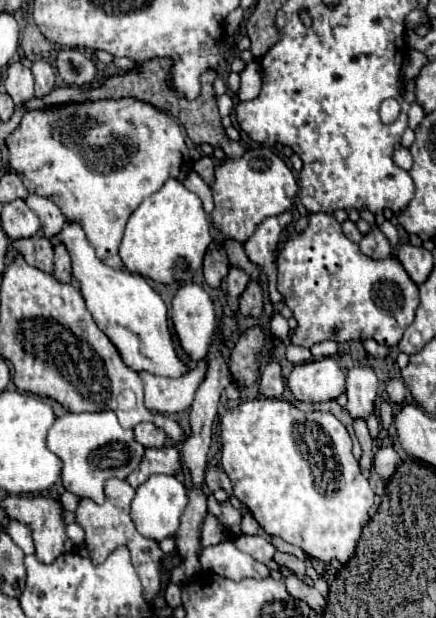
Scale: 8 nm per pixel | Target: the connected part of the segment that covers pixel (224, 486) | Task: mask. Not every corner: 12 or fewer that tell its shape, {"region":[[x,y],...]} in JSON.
{"region":[[207,468],[205,484],[211,492],[225,490],[233,496],[233,484],[223,468]]}

